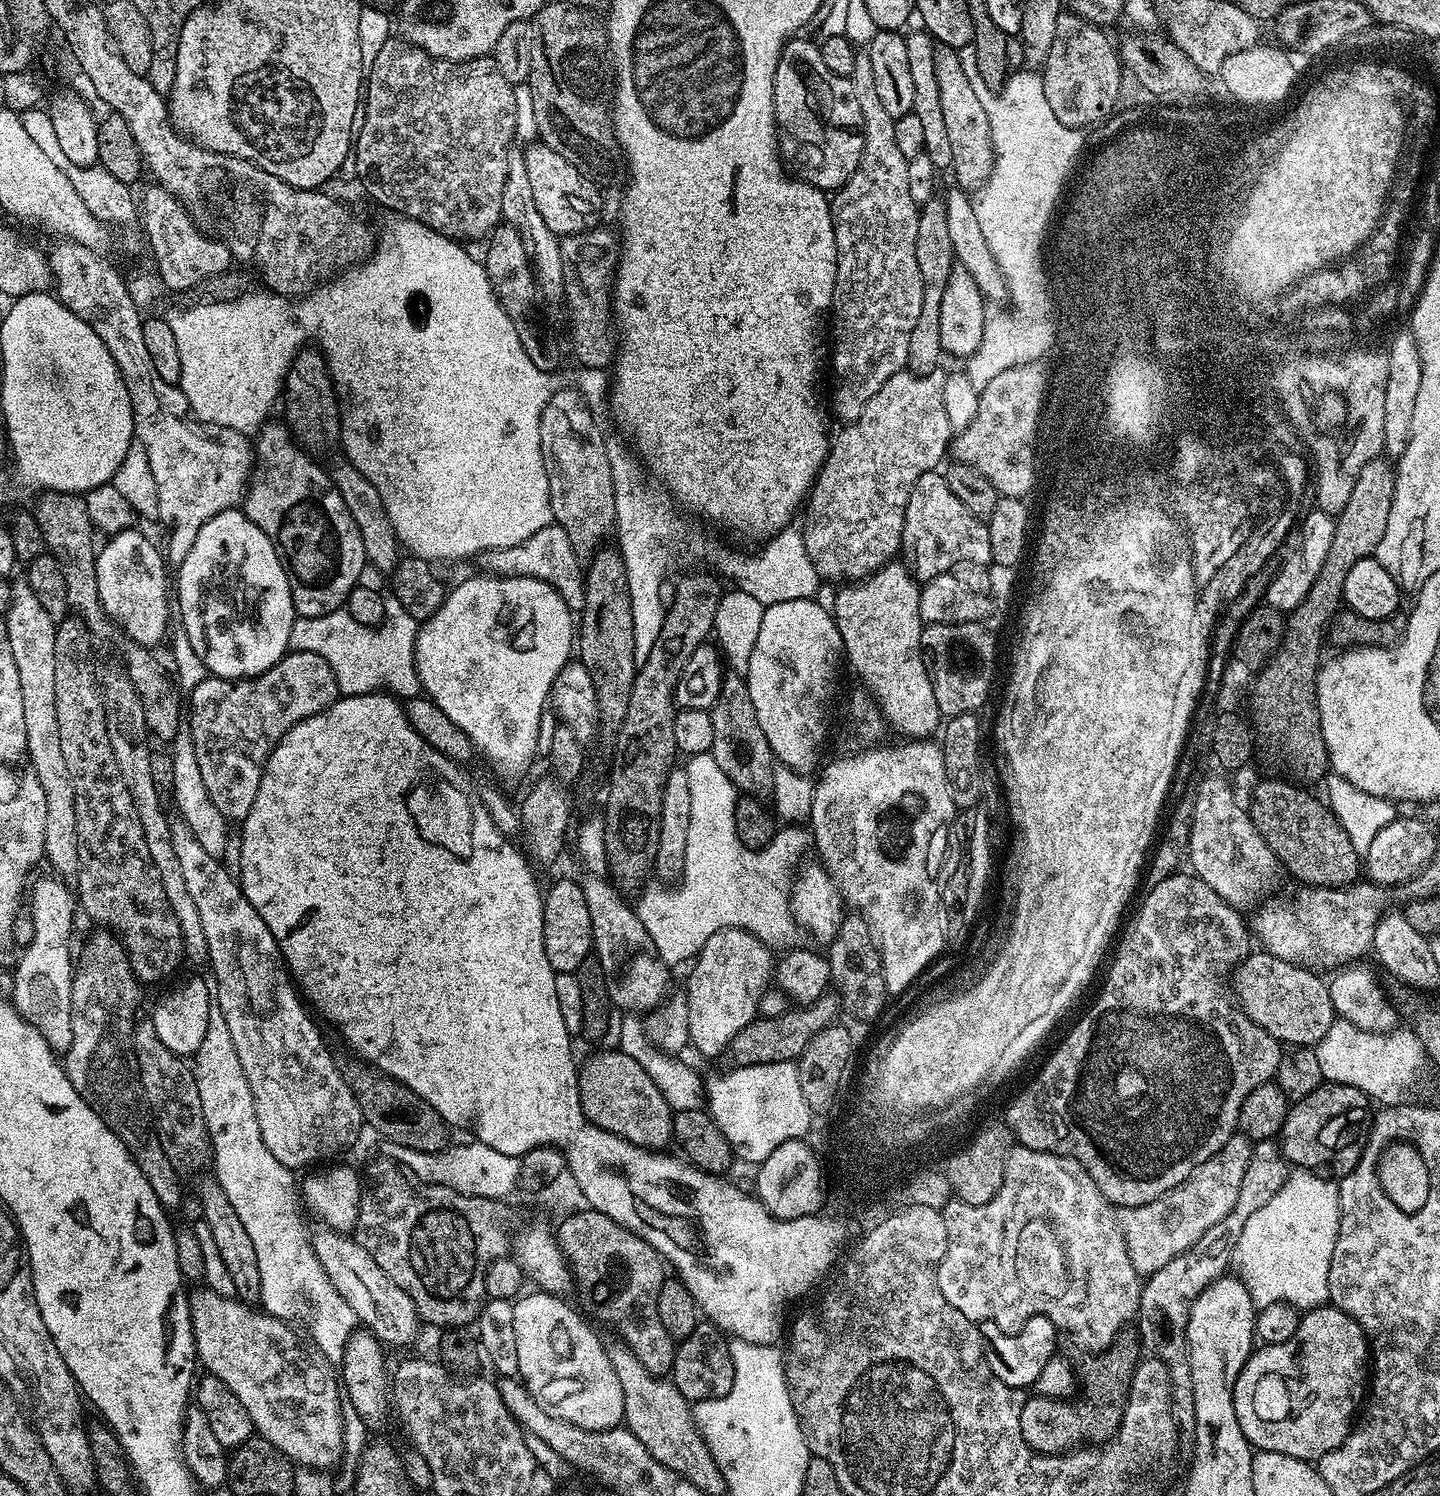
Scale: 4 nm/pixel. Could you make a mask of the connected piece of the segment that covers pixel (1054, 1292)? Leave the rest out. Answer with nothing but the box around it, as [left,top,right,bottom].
[938,1146,1142,1354]

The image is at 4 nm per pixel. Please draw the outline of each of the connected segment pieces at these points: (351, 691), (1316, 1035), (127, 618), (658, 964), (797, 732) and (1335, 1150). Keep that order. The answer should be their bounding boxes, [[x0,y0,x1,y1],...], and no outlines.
[[288,610,408,696],[1231,950,1334,1046],[96,530,170,649],[579,874,669,1014],[746,599,844,774],[1280,1084,1374,1174]]

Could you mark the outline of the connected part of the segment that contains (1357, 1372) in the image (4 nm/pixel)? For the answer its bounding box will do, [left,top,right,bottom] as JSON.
[1232,1306,1370,1462]

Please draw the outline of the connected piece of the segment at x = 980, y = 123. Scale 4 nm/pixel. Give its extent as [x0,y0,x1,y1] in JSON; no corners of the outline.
[934,47,992,190]

